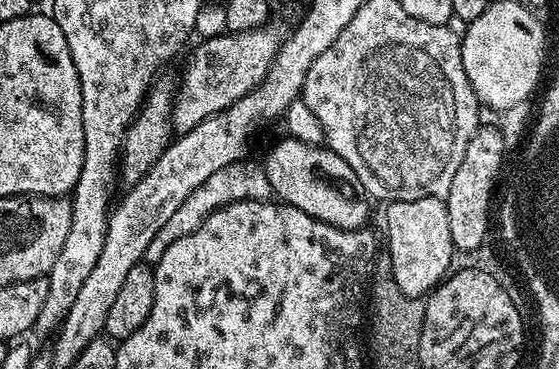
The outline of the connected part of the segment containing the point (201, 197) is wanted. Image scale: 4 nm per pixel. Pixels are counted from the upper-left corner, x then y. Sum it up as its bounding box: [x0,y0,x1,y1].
[145,160,272,264]

